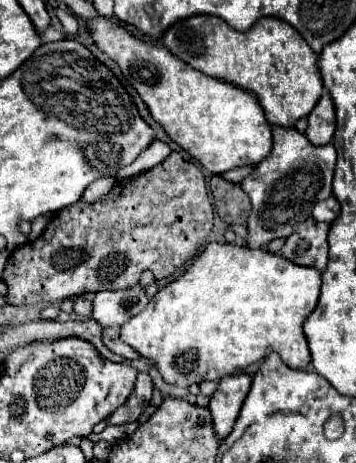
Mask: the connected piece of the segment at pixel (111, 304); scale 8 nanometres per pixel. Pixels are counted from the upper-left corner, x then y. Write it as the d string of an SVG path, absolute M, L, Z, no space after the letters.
M140 285L124 291L102 291L94 295L92 319L102 327L122 325L136 317L148 305L148 301L150 297Z

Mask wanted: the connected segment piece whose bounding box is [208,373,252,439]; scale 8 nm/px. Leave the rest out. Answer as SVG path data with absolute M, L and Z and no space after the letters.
M236 373L234 377L224 377L218 383L218 389L214 391L210 405L208 405L218 439L224 439L230 435L230 429L234 427L234 421L250 391L250 385L252 385L252 377L246 373Z

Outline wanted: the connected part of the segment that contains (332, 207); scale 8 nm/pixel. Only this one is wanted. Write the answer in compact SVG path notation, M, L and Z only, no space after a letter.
M334 197L318 201L314 205L314 211L312 211L316 221L326 221L326 223L332 223L338 217L338 213L340 213L340 205L338 205L338 201Z

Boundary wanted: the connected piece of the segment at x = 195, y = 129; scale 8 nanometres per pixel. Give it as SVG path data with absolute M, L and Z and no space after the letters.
M108 17L90 19L90 21L86 21L86 27L88 27L94 43L98 45L98 49L102 53L106 53L120 67L120 71L132 83L132 87L136 89L140 99L148 105L148 111L154 117L154 121L164 127L168 137L178 147L188 151L190 157L198 159L204 169L220 175L220 173L230 171L234 167L256 165L258 161L262 161L270 153L272 127L262 117L262 107L258 105L258 101L254 101L254 97L250 97L250 93L246 93L244 89L232 87L226 81L210 79L204 73L198 73L196 69L192 69L184 61L178 61L178 57L172 55L162 43L150 43L150 41L140 39L140 37L134 37L122 23L118 25Z

